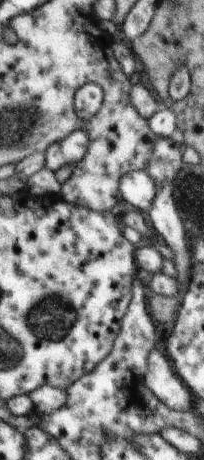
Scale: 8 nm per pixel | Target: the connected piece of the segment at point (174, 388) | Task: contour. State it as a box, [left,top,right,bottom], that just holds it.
[145,350,188,412]

